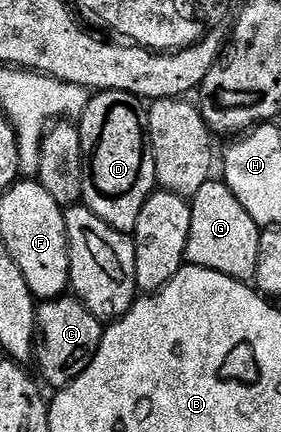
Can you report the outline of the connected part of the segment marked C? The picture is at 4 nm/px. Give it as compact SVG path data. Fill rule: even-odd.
M73 297L48 299L39 302L37 308L38 330L34 337L37 374L43 384L51 383L54 389L68 387L71 381L80 377L80 373L84 373L84 369L88 369L92 357L96 357L104 330L103 320L88 313L85 305Z

